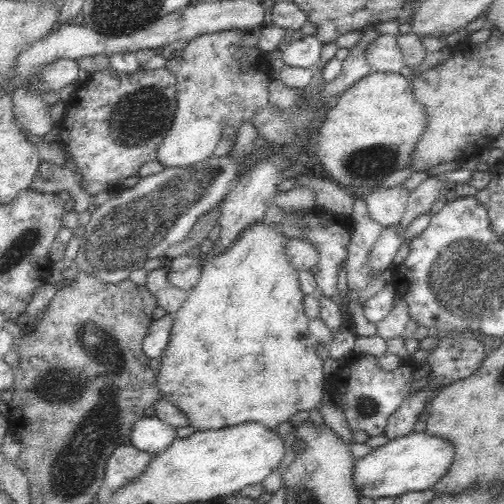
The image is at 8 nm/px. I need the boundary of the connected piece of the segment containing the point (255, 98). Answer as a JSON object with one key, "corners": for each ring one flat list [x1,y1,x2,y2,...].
{"corners":[[219,30,196,35,179,51,181,63,172,71,175,76,177,109,168,134,156,150,156,160,164,167,185,167,214,156,218,142,223,143,222,124,238,131,242,120,250,122,254,114,268,104,268,84,265,55,256,58,246,72,240,69,240,44,249,33]]}

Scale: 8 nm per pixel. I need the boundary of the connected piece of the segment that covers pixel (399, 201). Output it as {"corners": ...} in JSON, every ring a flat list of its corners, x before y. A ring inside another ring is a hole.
{"corners":[[403,184,392,188,377,186,363,197,372,219,385,228,394,227,402,220,410,193]]}

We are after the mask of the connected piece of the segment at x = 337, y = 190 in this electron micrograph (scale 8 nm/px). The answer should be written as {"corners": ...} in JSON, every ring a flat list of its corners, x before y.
{"corners":[[306,168,306,173,298,173,293,179,290,178,290,180,295,179,297,185,304,185,316,193,316,205,324,206,336,214,351,216,353,202,356,199,351,194,351,190,335,181,330,182,314,177,314,173,309,168]]}

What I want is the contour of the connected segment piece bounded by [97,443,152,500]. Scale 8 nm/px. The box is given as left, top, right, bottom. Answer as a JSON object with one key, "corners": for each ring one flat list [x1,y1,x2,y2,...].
{"corners":[[122,443,114,448,108,459,104,481,97,494,98,500,107,498,109,492,126,486,142,475,152,461,152,455,138,450,134,445,126,446]]}

